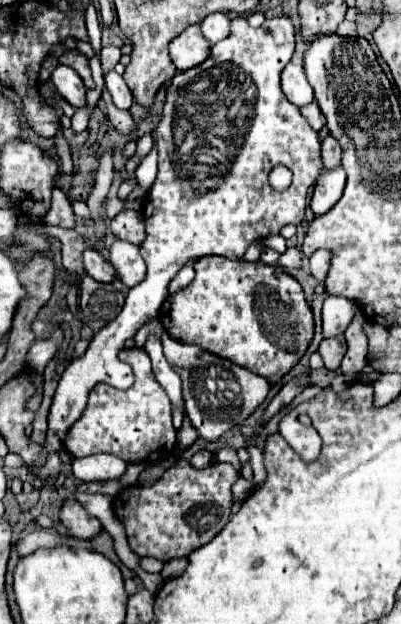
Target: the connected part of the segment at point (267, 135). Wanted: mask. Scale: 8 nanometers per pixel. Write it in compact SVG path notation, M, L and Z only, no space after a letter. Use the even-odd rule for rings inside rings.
M235 17L235 19L231 21L231 35L229 35L227 39L215 43L213 49L211 49L211 55L209 55L201 65L197 65L197 67L193 67L193 69L189 69L189 71L181 71L181 73L177 73L177 75L173 77L173 81L171 81L171 85L169 85L169 89L167 89L167 101L165 101L163 117L161 117L159 127L157 127L159 173L157 173L157 179L155 179L155 183L151 185L151 189L149 189L149 193L147 193L147 199L145 199L145 205L143 205L143 219L145 219L145 227L147 227L147 239L145 239L145 243L141 245L141 255L143 255L143 259L147 261L147 277L145 277L145 281L139 283L137 287L129 289L121 313L119 313L111 323L107 323L107 325L93 337L93 341L91 341L89 349L87 349L87 353L81 355L81 357L75 357L75 359L65 367L65 371L63 371L63 375L61 375L61 379L59 379L59 387L57 387L57 391L55 391L55 399L53 399L51 411L49 411L49 427L47 427L47 437L45 437L47 443L43 445L41 457L35 459L33 465L29 465L29 471L31 471L33 475L37 475L35 471L37 471L41 465L45 465L49 453L57 453L57 451L63 449L63 439L65 439L67 431L69 431L71 425L83 415L85 405L87 405L87 397L89 397L91 389L93 389L97 383L107 383L107 385L113 385L113 387L117 387L117 389L127 389L127 387L133 385L133 371L131 371L131 367L129 367L127 363L121 363L117 355L119 355L119 351L123 349L123 345L125 345L127 339L131 339L149 319L157 317L161 303L163 303L163 301L167 299L167 295L169 295L169 293L167 293L169 281L177 275L177 271L179 271L185 263L195 261L195 259L205 257L205 255L221 255L221 257L227 257L227 259L241 259L243 253L245 253L245 249L253 243L253 239L257 241L257 239L265 239L265 237L269 237L269 235L277 235L277 233L281 231L281 227L285 227L285 225L289 225L289 223L299 225L299 223L303 221L307 191L309 191L311 185L315 185L319 173L323 173L323 163L321 163L321 141L319 141L319 133L313 131L313 129L309 127L307 119L299 113L299 107L295 107L295 105L291 105L291 103L287 101L287 97L283 95L281 85L279 85L279 75L281 75L281 71L283 71L283 67L291 61L293 51L295 51L295 27L293 27L293 23L291 23L289 17L273 17L273 19L267 19L267 21L265 21L261 27L257 27L257 29L253 29L253 27L247 23L247 19ZM275 165L285 165L287 169L293 171L293 183L291 183L285 191L281 191L281 193L275 191L275 189L269 185L269 173L271 173L271 169L273 169Z

